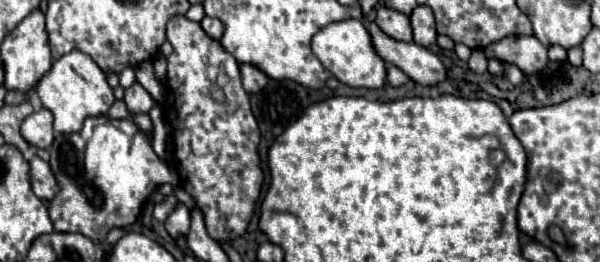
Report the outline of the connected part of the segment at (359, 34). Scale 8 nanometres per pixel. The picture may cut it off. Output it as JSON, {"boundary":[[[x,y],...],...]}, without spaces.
{"boundary":[[[342,20],[324,26],[312,38],[312,52],[342,84],[352,88],[382,88],[386,82],[386,62],[374,50],[372,38],[360,20]]]}

